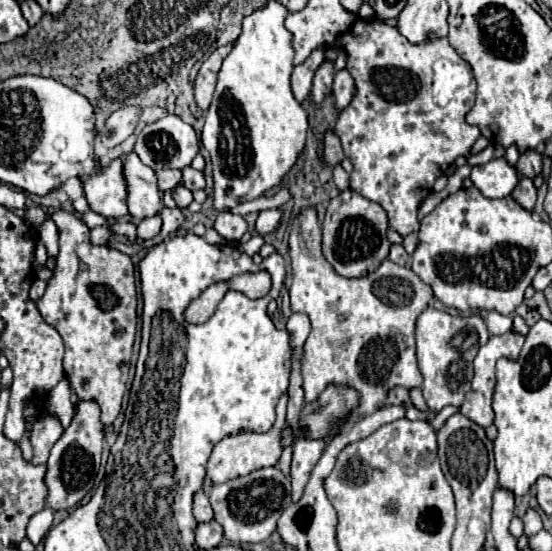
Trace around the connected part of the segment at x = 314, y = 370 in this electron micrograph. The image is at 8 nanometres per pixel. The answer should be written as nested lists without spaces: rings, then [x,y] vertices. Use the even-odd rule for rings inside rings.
[[[306,208],[294,220],[292,234],[290,234],[290,256],[292,256],[292,272],[294,272],[294,280],[290,286],[290,304],[292,304],[292,312],[306,312],[310,316],[311,324],[308,342],[304,344],[304,366],[302,366],[304,398],[306,402],[316,400],[320,390],[330,382],[346,384],[360,392],[360,406],[354,414],[366,416],[372,414],[376,408],[384,406],[386,392],[392,386],[404,386],[408,390],[422,386],[423,377],[416,364],[414,324],[418,314],[428,306],[432,298],[432,288],[426,282],[422,282],[412,268],[398,266],[390,260],[384,260],[376,272],[364,278],[352,278],[352,280],[342,278],[332,270],[332,266],[328,266],[328,262],[324,262],[320,250],[320,242],[322,242],[320,230],[310,230],[310,228],[320,228],[314,208]]]

